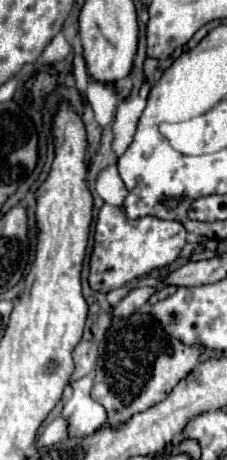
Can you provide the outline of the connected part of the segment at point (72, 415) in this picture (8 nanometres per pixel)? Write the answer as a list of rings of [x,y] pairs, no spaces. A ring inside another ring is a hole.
[[[84,376],[72,382],[74,394],[62,408],[62,418],[68,420],[68,436],[82,438],[94,434],[106,420],[104,406],[90,396],[92,378]]]

